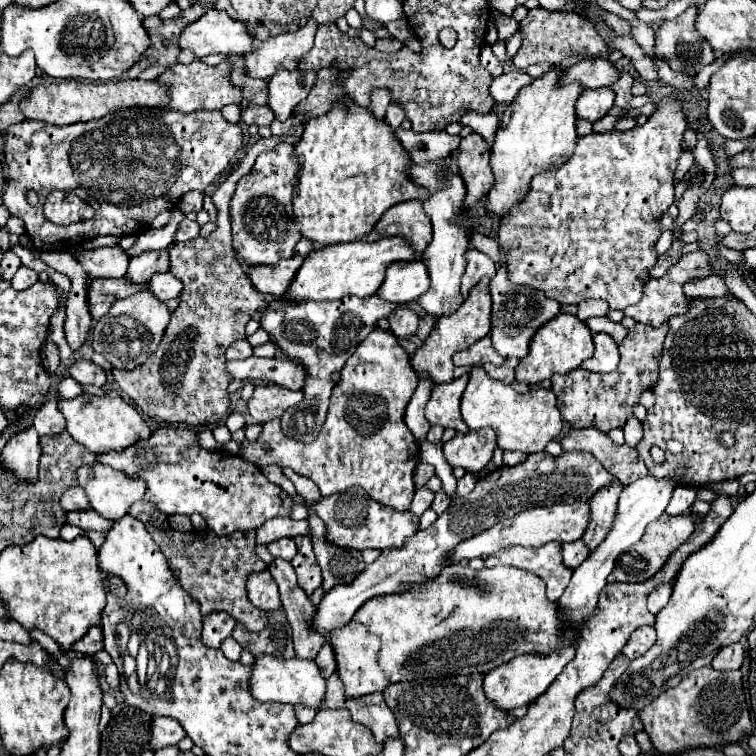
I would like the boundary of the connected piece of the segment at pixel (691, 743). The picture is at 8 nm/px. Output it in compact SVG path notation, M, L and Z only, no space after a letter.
M712 666L698 668L686 676L678 686L662 692L650 706L638 712L644 732L660 754L676 754L688 748L722 746L740 742L752 732L750 712L746 708L740 670L718 672Z

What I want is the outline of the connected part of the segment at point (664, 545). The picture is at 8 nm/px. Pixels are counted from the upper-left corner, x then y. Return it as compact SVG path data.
M662 514L658 520L650 522L642 540L636 542L634 546L630 546L618 560L616 566L612 570L612 574L608 576L608 582L642 582L652 578L668 560L668 556L688 540L688 536L694 532L694 522L690 516L680 514L680 516L668 516Z

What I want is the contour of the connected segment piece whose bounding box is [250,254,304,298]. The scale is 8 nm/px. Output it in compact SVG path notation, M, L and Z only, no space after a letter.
M294 254L288 260L280 260L278 264L270 268L250 268L250 280L256 286L258 292L264 294L274 294L278 298L284 298L290 290L290 284L302 266L304 256Z

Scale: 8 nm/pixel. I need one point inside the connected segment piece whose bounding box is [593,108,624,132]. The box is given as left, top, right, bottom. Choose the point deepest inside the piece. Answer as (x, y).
(606, 124)

